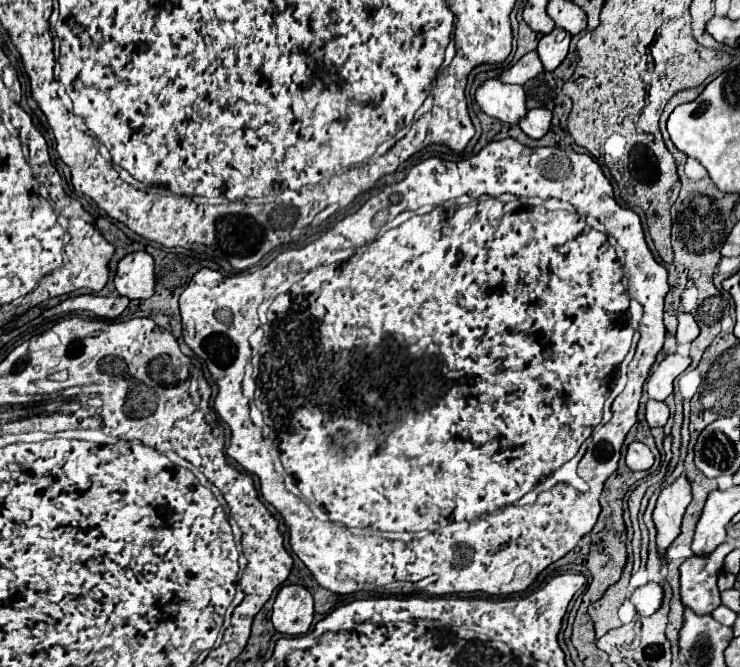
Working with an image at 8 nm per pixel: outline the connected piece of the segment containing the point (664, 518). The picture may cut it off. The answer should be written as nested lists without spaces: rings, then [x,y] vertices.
[[[685,473],[679,479],[675,479],[671,485],[661,489],[657,507],[653,513],[653,519],[657,525],[657,547],[661,553],[679,535],[681,519],[689,503],[691,503],[691,485]]]

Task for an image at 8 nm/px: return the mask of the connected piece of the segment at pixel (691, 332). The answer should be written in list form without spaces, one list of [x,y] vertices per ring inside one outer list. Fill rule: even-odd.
[[[679,311],[679,327],[677,327],[677,341],[679,343],[689,343],[693,339],[697,339],[699,335],[699,325],[693,317],[693,313],[685,313]]]

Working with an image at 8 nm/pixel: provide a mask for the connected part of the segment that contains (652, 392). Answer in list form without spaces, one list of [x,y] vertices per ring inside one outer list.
[[[679,353],[667,355],[653,371],[647,381],[647,395],[657,401],[665,401],[673,393],[673,381],[691,365],[691,357],[683,357]]]

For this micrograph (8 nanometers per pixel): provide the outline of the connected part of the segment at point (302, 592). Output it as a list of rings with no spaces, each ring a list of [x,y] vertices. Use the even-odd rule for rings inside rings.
[[[285,585],[277,593],[273,605],[273,625],[289,637],[305,635],[313,623],[313,595],[301,585]]]

